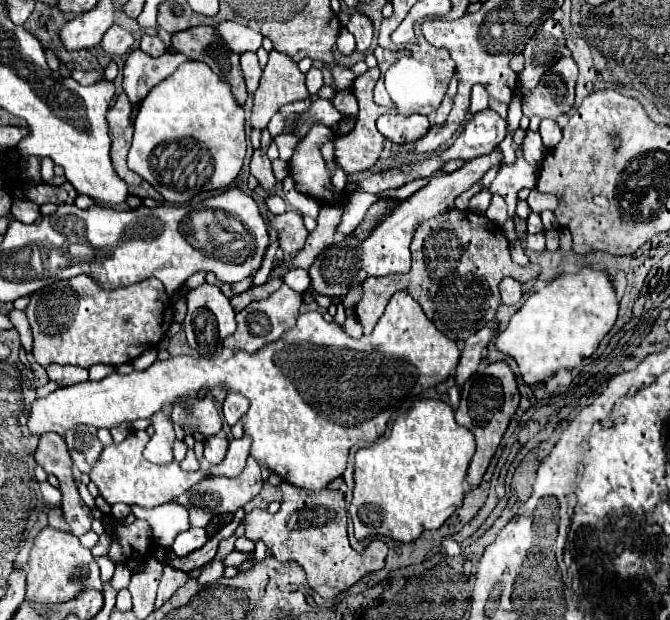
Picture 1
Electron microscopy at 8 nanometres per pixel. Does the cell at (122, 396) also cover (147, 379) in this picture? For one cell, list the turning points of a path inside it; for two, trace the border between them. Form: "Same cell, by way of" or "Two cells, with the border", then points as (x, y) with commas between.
Same cell, by way of (138, 393)

